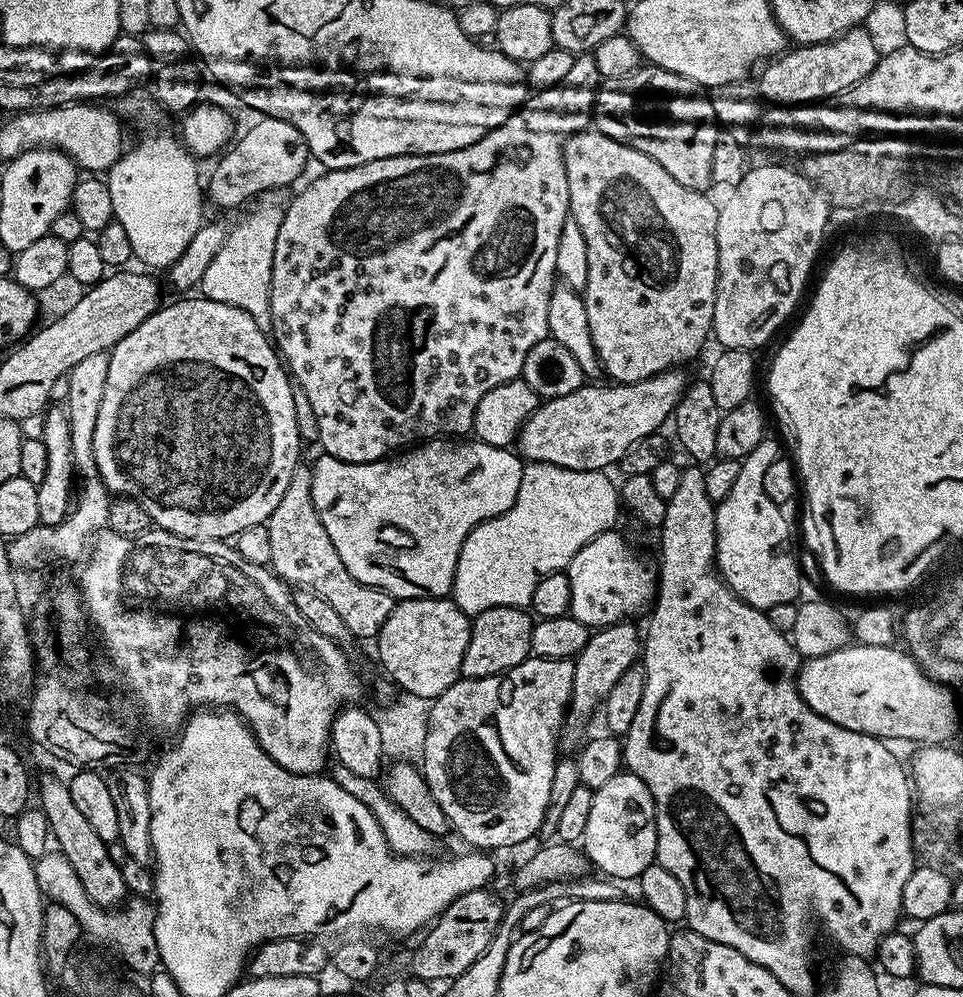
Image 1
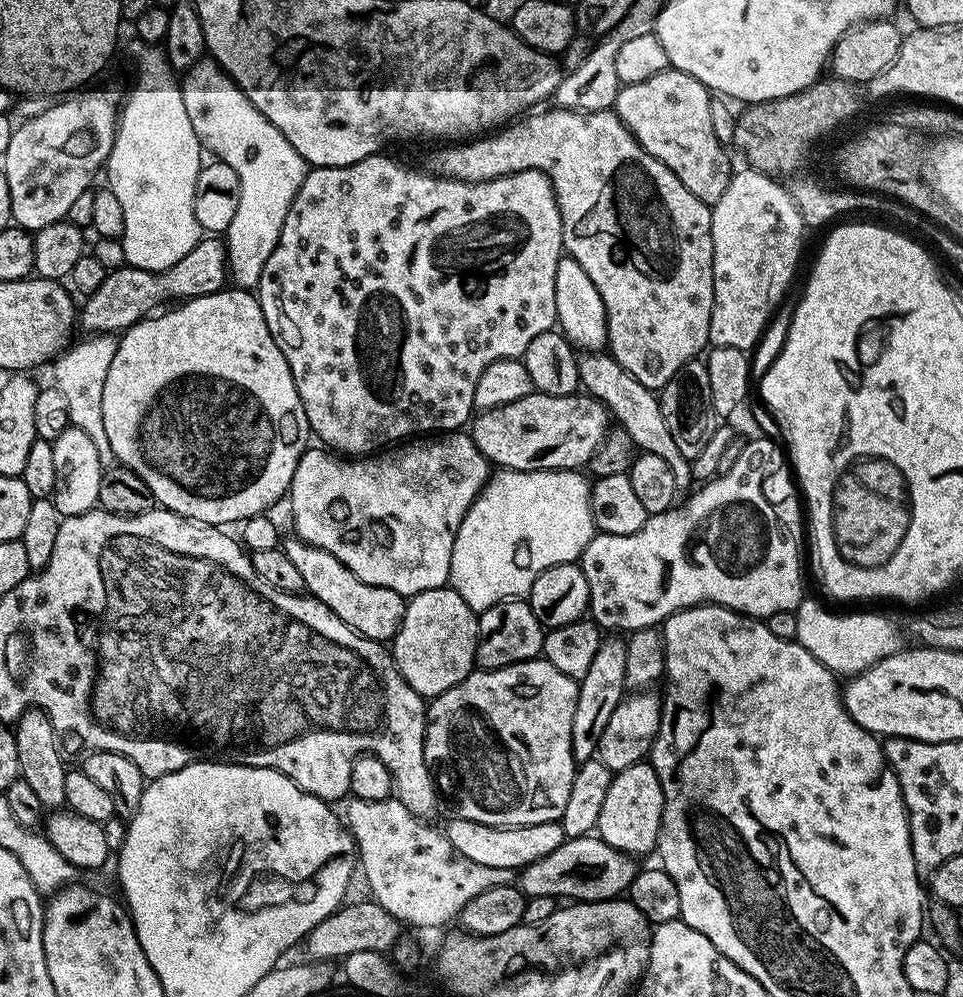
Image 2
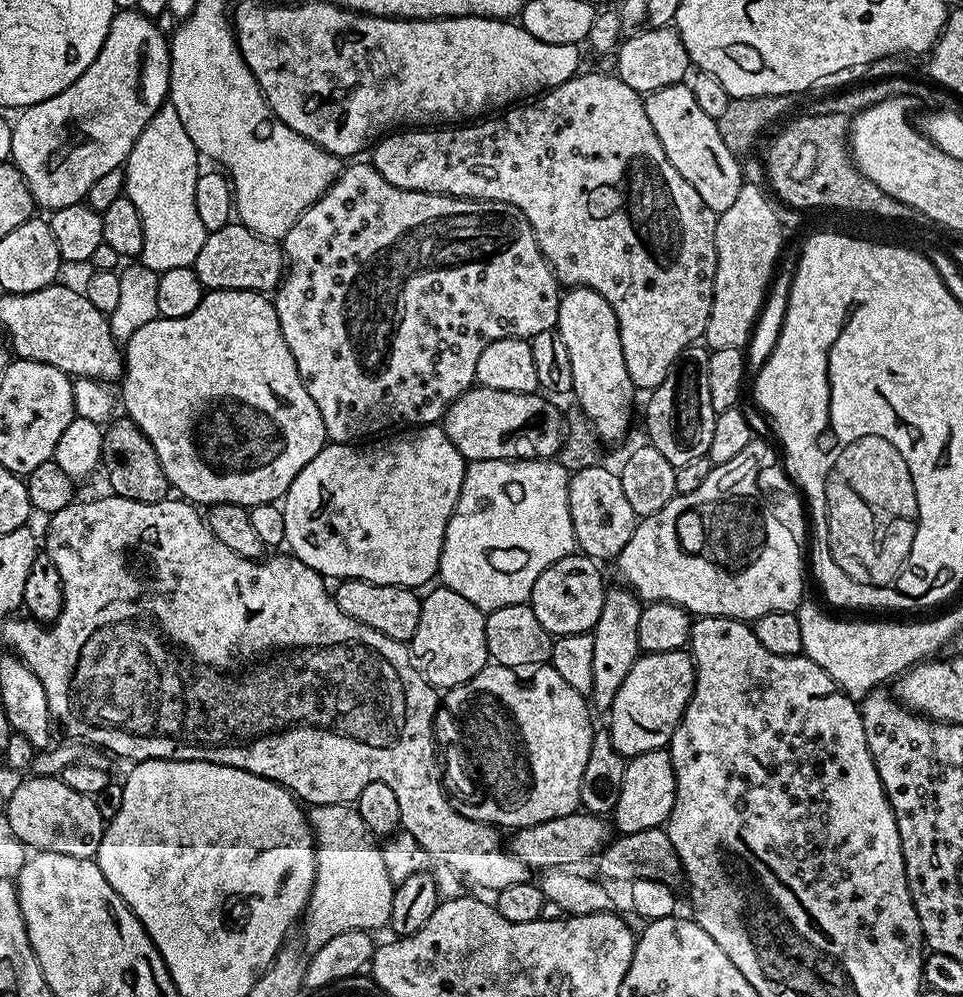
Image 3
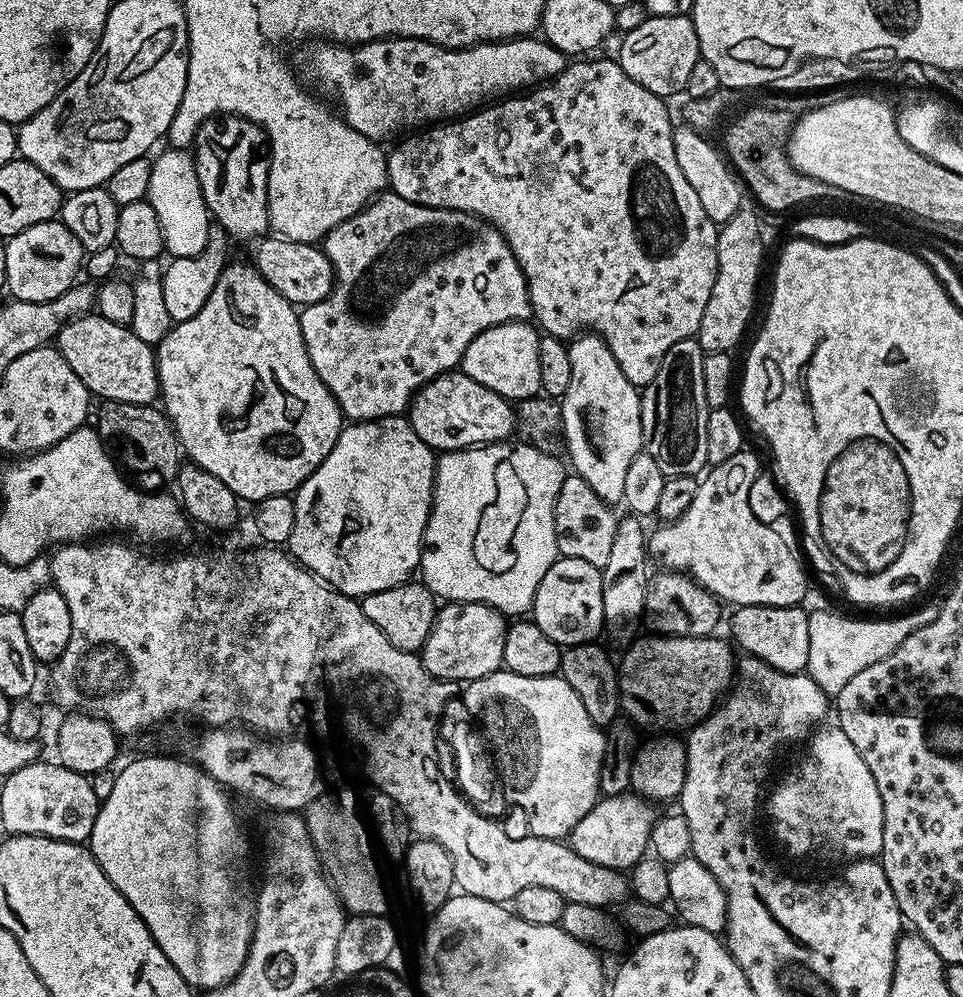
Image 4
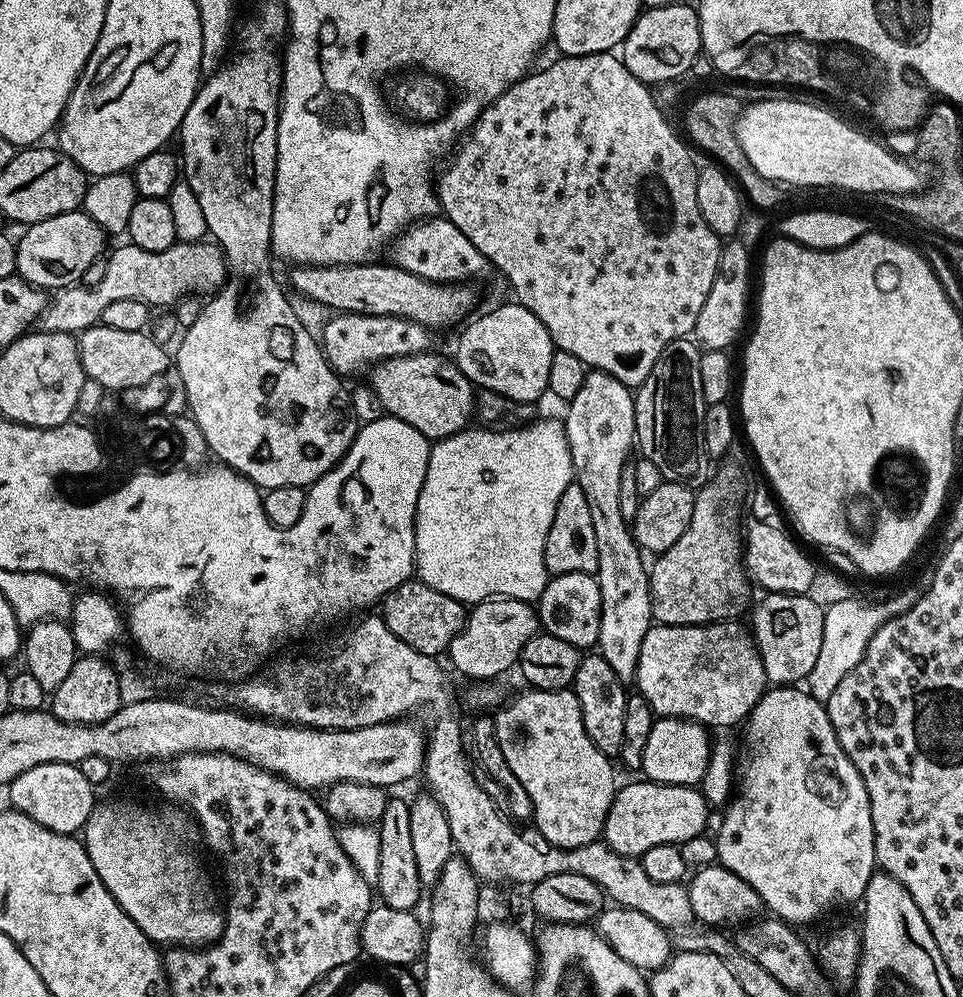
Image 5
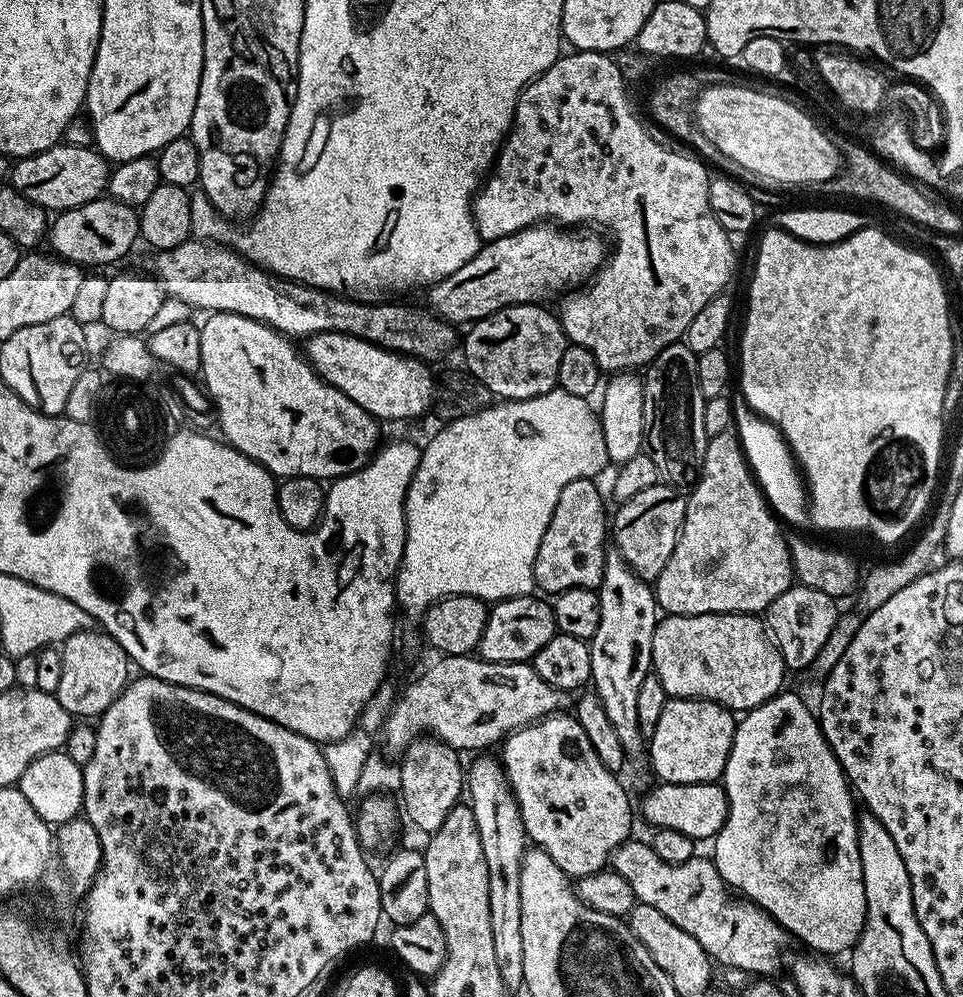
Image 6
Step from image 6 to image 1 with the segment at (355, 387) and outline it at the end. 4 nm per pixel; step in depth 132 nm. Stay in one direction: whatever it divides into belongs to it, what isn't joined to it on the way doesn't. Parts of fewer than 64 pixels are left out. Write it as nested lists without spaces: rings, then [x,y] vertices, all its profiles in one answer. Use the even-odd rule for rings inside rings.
[[[669,370],[654,374],[648,380],[639,380],[633,384],[617,384],[615,382],[585,383],[583,388],[574,390],[574,394],[562,394],[562,398],[544,400],[540,407],[530,414],[530,418],[521,426],[514,444],[519,455],[533,464],[553,464],[570,470],[583,472],[599,472],[611,469],[611,464],[619,465],[623,461],[626,450],[647,436],[655,436],[661,431],[664,423],[669,423],[675,413],[676,403],[686,387],[686,379],[680,370]]]

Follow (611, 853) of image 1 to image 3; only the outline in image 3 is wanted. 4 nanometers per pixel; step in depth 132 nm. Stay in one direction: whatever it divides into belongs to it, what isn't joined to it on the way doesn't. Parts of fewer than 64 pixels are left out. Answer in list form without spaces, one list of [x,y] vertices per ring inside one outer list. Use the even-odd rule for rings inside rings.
[[[659,748],[646,754],[631,757],[626,763],[626,774],[622,774],[622,794],[618,794],[614,819],[621,833],[659,828],[667,821],[676,797],[676,771],[672,755]]]

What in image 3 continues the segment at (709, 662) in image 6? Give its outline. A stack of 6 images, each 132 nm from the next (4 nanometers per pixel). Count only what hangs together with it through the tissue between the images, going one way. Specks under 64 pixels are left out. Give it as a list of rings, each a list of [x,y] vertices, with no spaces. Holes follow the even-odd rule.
[[[687,651],[678,652],[645,652],[637,656],[634,666],[630,666],[630,674],[626,674],[618,694],[614,694],[614,702],[610,709],[612,717],[606,721],[610,738],[614,742],[614,750],[618,750],[626,758],[646,754],[650,750],[667,749],[672,742],[672,735],[686,710],[696,685],[696,668]]]

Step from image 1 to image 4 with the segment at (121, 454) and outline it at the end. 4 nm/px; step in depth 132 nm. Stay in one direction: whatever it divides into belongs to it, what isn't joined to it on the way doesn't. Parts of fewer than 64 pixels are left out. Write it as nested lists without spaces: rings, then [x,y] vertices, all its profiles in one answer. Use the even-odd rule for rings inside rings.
[[[228,262],[224,267],[224,272],[217,280],[217,285],[214,286],[214,290],[211,291],[209,298],[206,300],[206,304],[202,306],[202,310],[198,311],[198,314],[194,315],[192,318],[180,323],[173,323],[172,328],[166,336],[162,338],[160,344],[158,345],[158,351],[156,352],[156,379],[160,385],[159,399],[161,401],[164,400],[164,404],[162,403],[163,411],[172,423],[172,429],[176,432],[176,439],[180,441],[183,455],[187,457],[191,463],[201,467],[202,470],[209,472],[218,479],[221,479],[222,482],[224,482],[226,486],[228,486],[236,495],[236,497],[239,497],[239,499],[244,502],[246,502],[246,500],[249,500],[249,502],[255,502],[257,500],[261,500],[262,498],[270,498],[274,494],[282,494],[283,496],[287,496],[295,493],[294,490],[299,486],[299,484],[307,485],[309,481],[311,481],[314,473],[320,469],[321,462],[324,461],[324,459],[330,454],[330,450],[334,450],[334,446],[340,437],[340,431],[342,431],[346,426],[346,417],[344,413],[340,411],[340,407],[334,398],[334,394],[330,394],[330,390],[322,382],[322,378],[318,378],[318,370],[314,370],[314,366],[310,362],[310,354],[306,350],[306,342],[302,338],[302,326],[300,325],[299,311],[297,311],[290,301],[286,298],[282,298],[282,294],[278,294],[278,290],[274,290],[274,286],[270,286],[270,282],[266,282],[262,278],[262,274],[257,272],[255,267],[248,262],[245,262],[245,264],[234,264],[234,262]]]

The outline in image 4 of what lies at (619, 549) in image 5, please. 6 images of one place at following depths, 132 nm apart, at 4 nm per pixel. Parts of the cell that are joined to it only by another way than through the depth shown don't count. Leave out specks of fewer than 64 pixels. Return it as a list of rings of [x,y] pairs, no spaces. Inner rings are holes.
[[[581,334],[568,344],[570,354],[570,386],[560,400],[562,422],[564,423],[564,446],[566,456],[572,459],[571,471],[590,485],[590,490],[598,494],[608,504],[619,505],[626,490],[626,473],[630,462],[644,447],[642,438],[642,418],[640,417],[641,389],[622,374],[618,358],[610,354],[610,346],[595,334]]]

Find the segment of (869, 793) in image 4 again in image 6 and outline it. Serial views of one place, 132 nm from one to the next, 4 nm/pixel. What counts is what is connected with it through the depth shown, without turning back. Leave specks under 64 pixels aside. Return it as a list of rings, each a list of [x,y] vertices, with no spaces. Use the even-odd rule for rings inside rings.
[[[784,690],[771,696],[766,702],[762,702],[756,708],[751,708],[739,717],[734,742],[730,746],[730,754],[726,758],[722,777],[724,797],[728,799],[728,817],[722,826],[722,830],[711,841],[712,853],[710,853],[710,859],[716,865],[718,874],[724,879],[724,883],[729,889],[737,888],[741,892],[737,892],[741,897],[747,898],[751,903],[767,912],[768,915],[774,917],[784,927],[785,932],[791,934],[795,939],[797,936],[802,943],[809,944],[812,947],[809,949],[813,953],[832,954],[828,952],[844,951],[844,953],[847,953],[856,947],[856,941],[862,934],[864,919],[868,913],[868,903],[862,882],[862,858],[858,854],[858,834],[856,833],[858,804],[854,799],[853,789],[848,783],[848,777],[845,776],[838,758],[832,753],[832,747],[828,745],[827,738],[820,732],[817,713],[813,709],[811,712],[804,705],[802,697],[795,696],[794,693],[788,691]]]

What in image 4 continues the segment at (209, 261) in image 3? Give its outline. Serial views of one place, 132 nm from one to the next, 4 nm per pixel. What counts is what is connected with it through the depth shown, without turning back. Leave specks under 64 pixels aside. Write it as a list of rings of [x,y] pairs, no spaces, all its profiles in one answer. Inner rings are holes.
[[[275,234],[257,239],[254,247],[256,249],[253,250],[250,260],[256,271],[260,272],[262,278],[270,282],[270,286],[274,286],[274,290],[278,290],[278,294],[282,294],[282,298],[286,298],[292,305],[303,306],[322,302],[322,298],[332,293],[334,283],[332,263],[323,247],[286,240]]]

